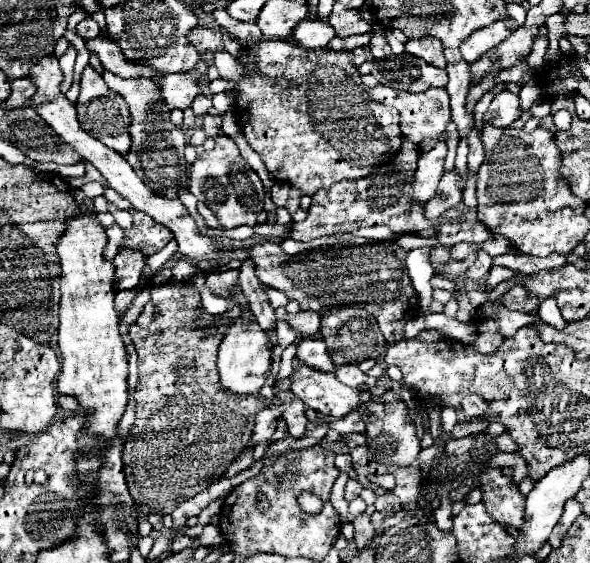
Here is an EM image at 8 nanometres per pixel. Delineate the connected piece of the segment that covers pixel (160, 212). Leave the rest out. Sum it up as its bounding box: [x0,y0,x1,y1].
[34,96,220,260]

